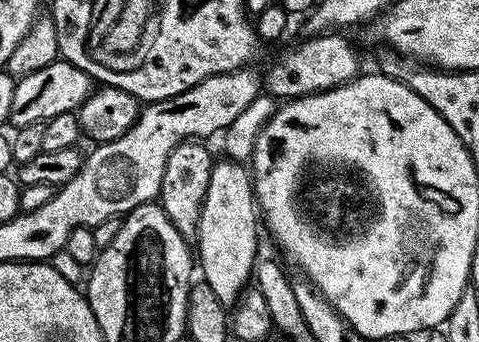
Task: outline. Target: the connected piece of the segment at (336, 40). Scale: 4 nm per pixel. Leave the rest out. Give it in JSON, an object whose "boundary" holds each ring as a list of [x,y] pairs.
{"boundary":[[[314,34],[299,46],[298,52],[286,52],[274,64],[274,69],[264,76],[264,84],[268,87],[269,95],[275,98],[297,98],[314,96],[317,92],[327,92],[329,88],[339,88],[359,75],[358,52],[345,40],[342,34]]]}

